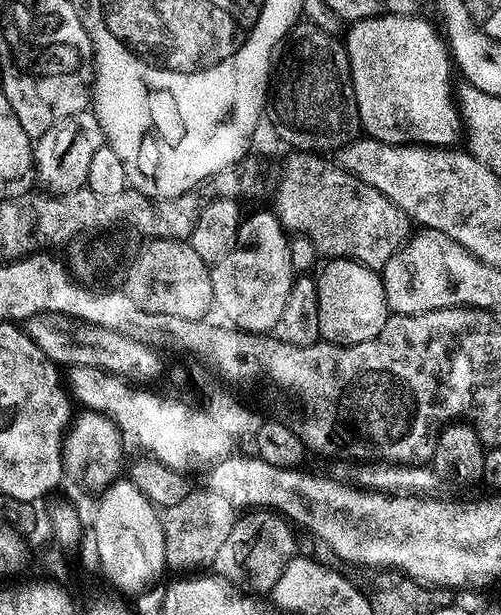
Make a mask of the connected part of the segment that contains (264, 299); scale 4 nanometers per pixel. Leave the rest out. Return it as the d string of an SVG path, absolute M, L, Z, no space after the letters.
M268 209L261 210L242 221L237 233L237 245L223 260L212 263L213 300L216 309L225 313L226 323L232 324L237 330L258 336L268 335L276 331L281 325L283 308L287 305L287 296L291 296L291 288L295 271L291 264L291 238L284 226L281 225L276 214Z

